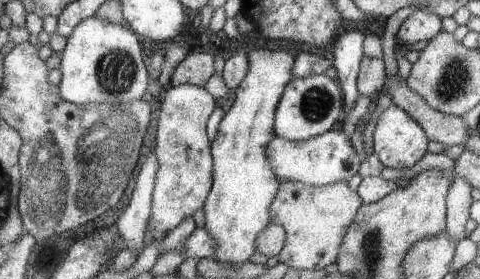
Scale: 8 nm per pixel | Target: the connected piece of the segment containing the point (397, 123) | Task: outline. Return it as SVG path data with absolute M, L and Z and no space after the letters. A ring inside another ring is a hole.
M392 105L378 117L373 132L374 152L378 154L385 167L412 168L428 152L430 139L417 119L412 118L402 107Z

